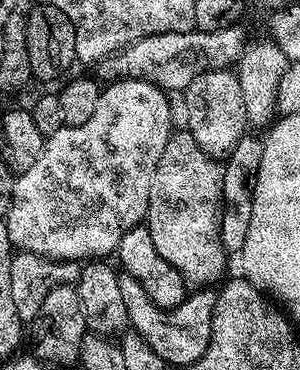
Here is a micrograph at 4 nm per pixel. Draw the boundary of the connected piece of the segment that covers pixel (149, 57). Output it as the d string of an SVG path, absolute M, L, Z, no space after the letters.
M241 24L229 25L216 31L189 29L188 31L168 31L148 35L136 43L127 45L111 57L106 57L97 66L96 73L103 82L109 83L119 79L147 81L157 85L163 91L178 89L185 91L200 75L217 69L230 69L237 66L239 59L248 48L246 33Z

